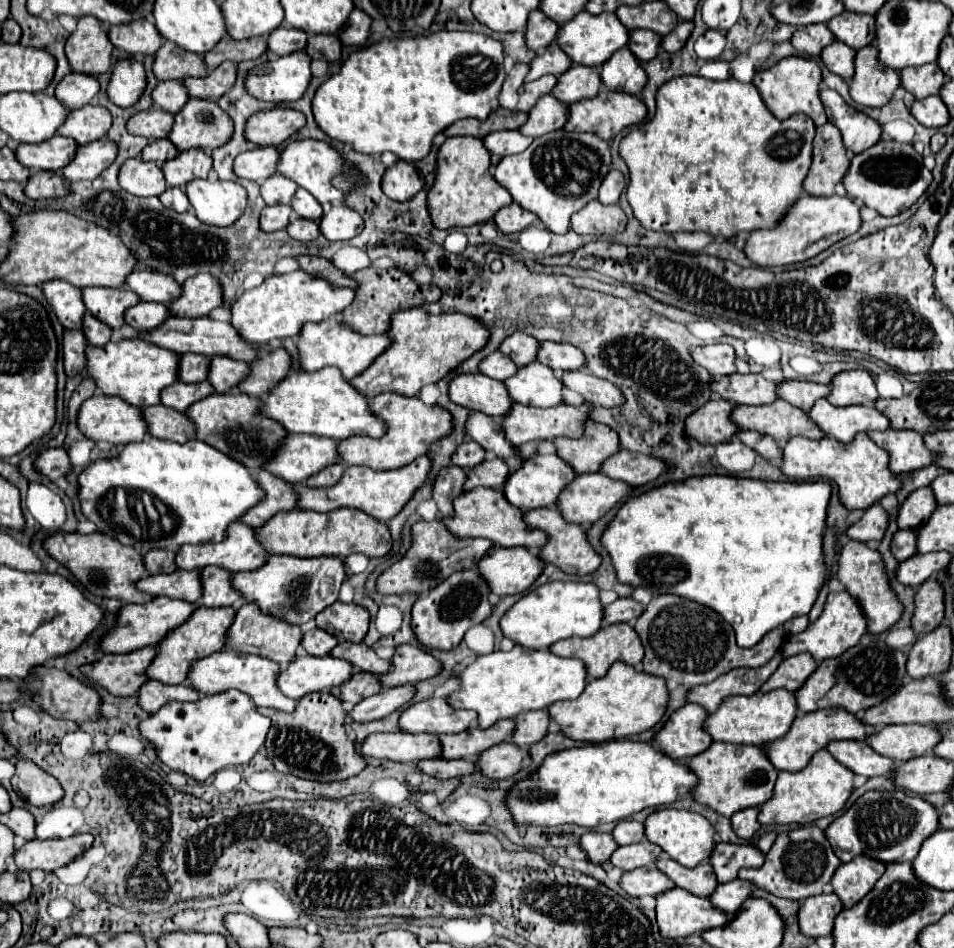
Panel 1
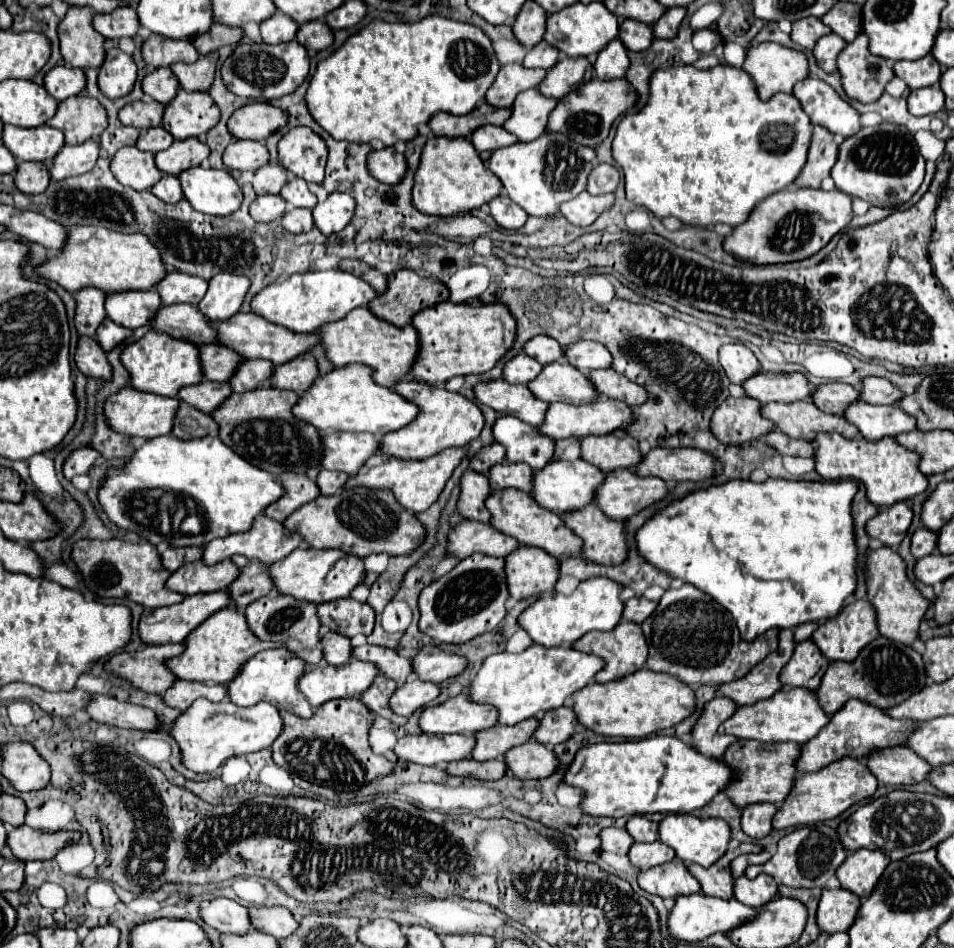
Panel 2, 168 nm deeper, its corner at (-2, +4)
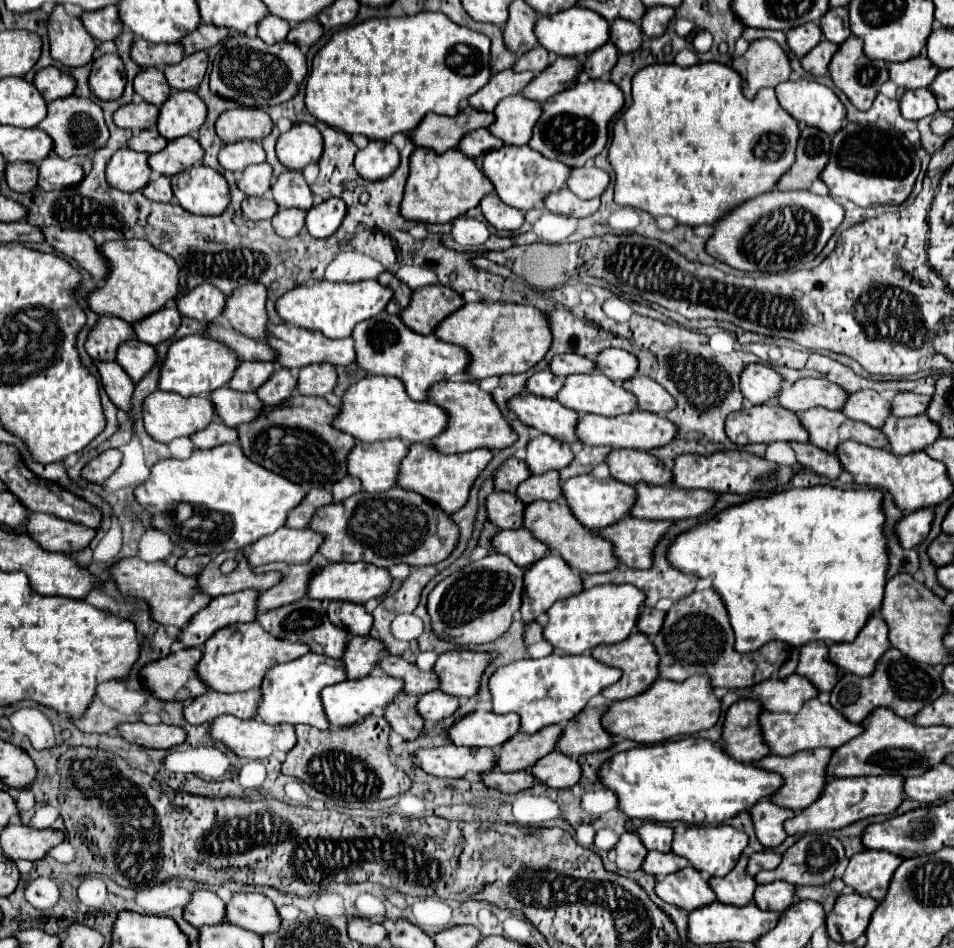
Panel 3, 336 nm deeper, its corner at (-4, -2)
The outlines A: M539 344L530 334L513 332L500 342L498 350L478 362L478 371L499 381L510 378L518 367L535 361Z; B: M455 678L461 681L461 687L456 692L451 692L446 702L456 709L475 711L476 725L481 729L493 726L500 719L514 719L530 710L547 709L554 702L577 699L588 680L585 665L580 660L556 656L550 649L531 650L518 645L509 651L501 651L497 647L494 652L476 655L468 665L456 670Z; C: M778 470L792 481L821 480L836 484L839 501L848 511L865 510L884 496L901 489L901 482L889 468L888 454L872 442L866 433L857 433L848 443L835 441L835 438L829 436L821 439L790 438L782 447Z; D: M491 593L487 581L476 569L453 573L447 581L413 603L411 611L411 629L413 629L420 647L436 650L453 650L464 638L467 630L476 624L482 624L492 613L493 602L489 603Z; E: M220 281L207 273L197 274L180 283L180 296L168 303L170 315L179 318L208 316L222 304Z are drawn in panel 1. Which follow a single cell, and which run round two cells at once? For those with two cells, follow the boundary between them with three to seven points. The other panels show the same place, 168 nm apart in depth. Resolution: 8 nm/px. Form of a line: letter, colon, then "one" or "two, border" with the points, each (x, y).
A: two, border (498, 351), (504, 353), (518, 366)
B: one
C: one
D: one
E: one

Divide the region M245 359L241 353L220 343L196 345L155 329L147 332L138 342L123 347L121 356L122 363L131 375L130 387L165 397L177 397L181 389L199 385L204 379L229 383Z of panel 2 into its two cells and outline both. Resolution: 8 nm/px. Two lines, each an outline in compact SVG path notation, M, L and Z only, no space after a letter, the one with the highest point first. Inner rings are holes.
M155 329L147 332L138 342L123 347L121 361L131 375L130 387L141 392L177 397L184 387L199 385L205 379L200 345Z
M220 343L200 345L201 362L205 379L214 382L228 382L237 372L238 366L246 359L236 350Z

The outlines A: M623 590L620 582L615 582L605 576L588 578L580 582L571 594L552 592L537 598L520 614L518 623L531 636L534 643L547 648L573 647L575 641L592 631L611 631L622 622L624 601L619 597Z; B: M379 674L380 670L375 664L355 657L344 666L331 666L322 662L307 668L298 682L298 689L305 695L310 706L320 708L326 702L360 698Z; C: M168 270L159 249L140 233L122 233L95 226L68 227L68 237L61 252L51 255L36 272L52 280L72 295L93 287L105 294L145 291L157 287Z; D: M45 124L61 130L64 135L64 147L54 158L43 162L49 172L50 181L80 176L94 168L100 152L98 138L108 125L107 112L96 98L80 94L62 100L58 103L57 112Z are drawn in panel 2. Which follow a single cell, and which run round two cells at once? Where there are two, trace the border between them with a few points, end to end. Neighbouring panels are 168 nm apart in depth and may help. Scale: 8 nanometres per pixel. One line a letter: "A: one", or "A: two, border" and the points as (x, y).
A: one
B: one
C: one
D: two, border (97, 139), (89, 138), (79, 144), (64, 145)

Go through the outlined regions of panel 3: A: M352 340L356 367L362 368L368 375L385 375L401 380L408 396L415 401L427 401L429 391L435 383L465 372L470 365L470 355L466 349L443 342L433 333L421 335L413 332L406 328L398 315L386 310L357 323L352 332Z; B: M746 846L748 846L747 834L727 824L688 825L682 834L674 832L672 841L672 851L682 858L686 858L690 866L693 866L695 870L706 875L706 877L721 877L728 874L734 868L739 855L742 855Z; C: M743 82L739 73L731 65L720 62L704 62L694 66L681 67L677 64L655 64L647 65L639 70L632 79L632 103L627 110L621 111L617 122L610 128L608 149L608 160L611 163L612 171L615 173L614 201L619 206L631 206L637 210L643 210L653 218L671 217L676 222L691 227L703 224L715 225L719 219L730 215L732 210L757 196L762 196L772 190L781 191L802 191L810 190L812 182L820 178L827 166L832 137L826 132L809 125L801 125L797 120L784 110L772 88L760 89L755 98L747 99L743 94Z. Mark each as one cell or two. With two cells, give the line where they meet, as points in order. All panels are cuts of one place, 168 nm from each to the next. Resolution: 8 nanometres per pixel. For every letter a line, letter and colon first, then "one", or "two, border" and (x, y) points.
A: one
B: one
C: two, border (801, 125), (800, 135), (795, 148), (795, 159), (779, 178), (775, 186), (776, 188)

